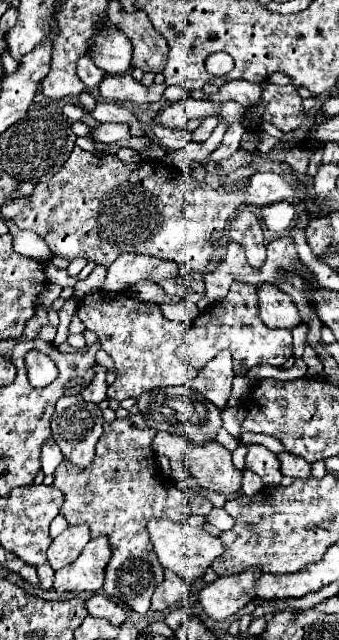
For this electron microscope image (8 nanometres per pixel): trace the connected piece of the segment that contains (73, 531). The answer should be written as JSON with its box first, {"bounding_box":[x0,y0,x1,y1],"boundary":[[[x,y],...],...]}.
{"bounding_box":[47,525,89,569],"boundary":[[[73,525],[67,527],[61,535],[57,535],[47,549],[47,559],[53,569],[61,569],[63,565],[75,561],[83,547],[89,543],[89,527],[87,525]]]}

